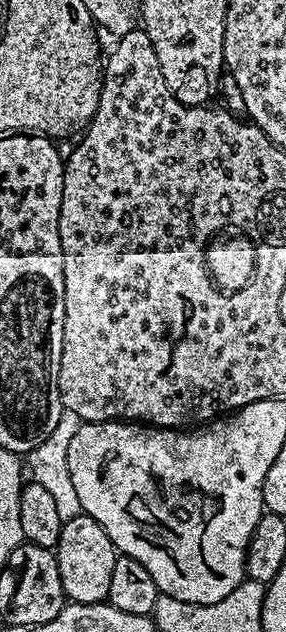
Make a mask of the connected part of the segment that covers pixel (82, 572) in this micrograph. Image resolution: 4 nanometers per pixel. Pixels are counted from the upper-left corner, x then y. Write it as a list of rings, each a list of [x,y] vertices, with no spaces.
[[[78,513],[73,519],[63,522],[61,539],[53,550],[63,584],[63,596],[68,602],[77,605],[92,605],[107,601],[109,579],[113,576],[113,563],[117,550],[109,535],[88,513]]]

